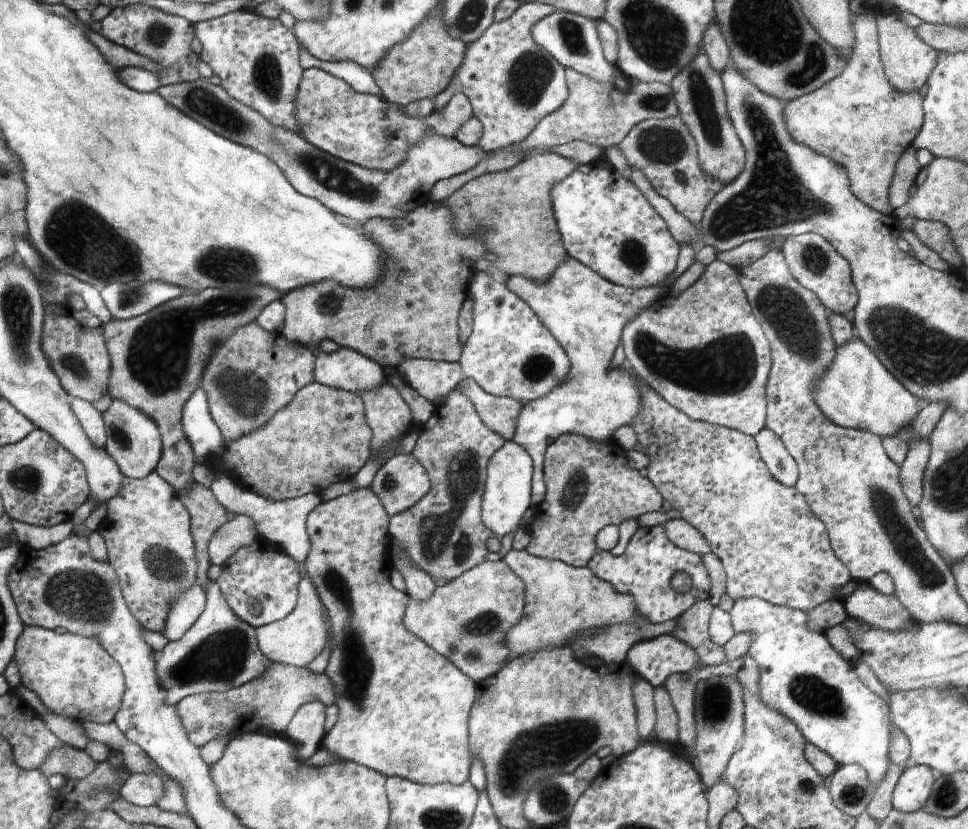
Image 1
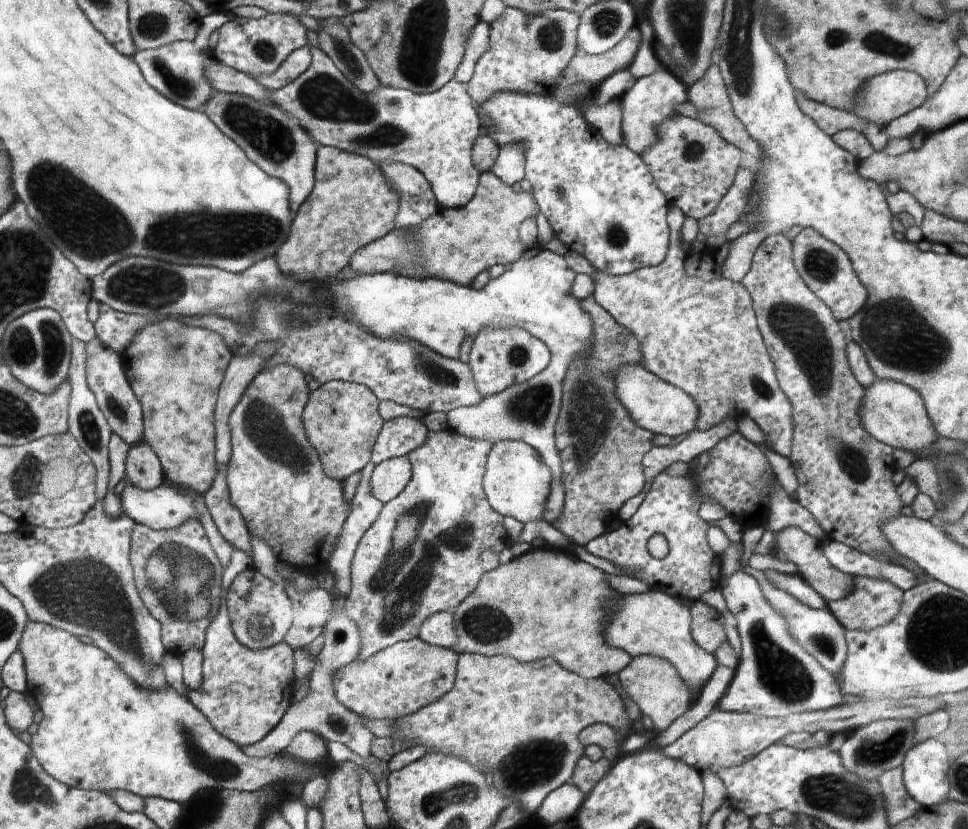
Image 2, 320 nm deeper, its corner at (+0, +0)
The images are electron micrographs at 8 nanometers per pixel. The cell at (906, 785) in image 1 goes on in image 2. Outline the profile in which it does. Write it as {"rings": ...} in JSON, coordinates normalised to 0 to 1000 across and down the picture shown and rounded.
{"rings":[[[967,889],[950,894],[938,905],[931,922],[933,924],[933,942],[936,953],[946,967],[961,975],[961,972],[981,965],[980,943],[977,938],[981,922],[979,918],[977,901]]]}

